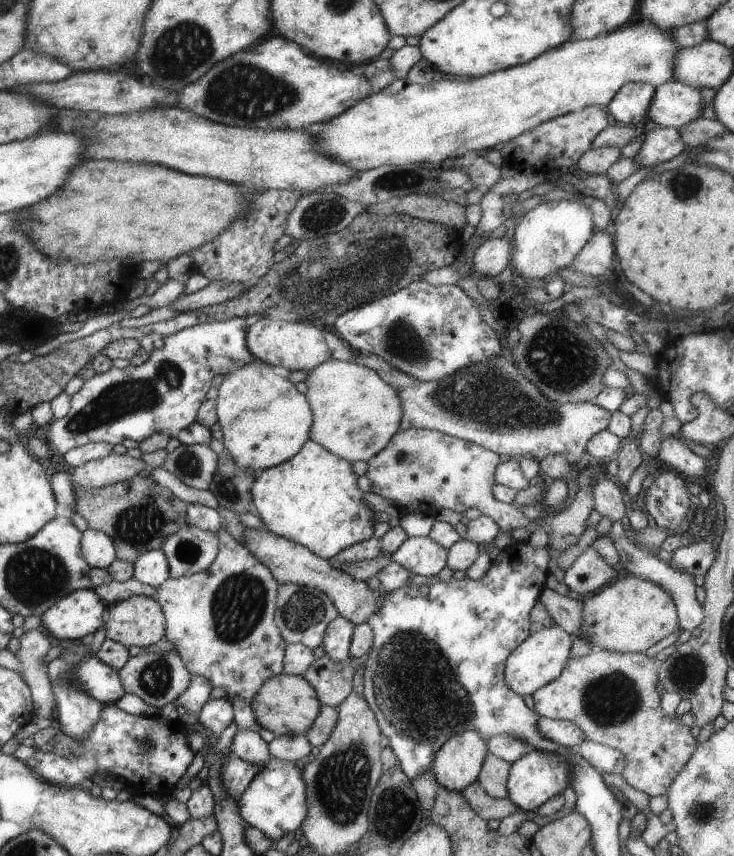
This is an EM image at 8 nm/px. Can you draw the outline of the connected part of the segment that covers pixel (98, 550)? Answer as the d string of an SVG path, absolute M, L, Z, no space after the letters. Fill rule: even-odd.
M87 529L81 538L81 553L91 567L107 569L117 558L114 541L96 529Z

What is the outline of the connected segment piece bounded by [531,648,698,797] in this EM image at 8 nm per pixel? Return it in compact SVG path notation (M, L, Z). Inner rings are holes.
M593 649L586 656L568 658L560 675L531 694L535 700L534 710L541 717L573 722L586 733L589 741L619 750L624 768L619 771L632 788L651 797L667 794L685 762L694 754L698 740L690 733L690 727L680 722L680 718L666 716L662 711L661 694L657 689L658 668L656 660L645 656L645 653Z

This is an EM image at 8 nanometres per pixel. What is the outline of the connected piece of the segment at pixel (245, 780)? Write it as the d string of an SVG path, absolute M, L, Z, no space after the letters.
M236 756L223 763L220 773L225 793L238 800L252 779L260 772L261 766L242 760Z

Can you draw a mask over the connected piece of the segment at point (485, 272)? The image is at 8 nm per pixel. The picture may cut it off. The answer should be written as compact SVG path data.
M503 237L501 239L487 239L475 250L470 273L476 271L481 276L496 277L509 266L512 253L512 241L508 242Z

